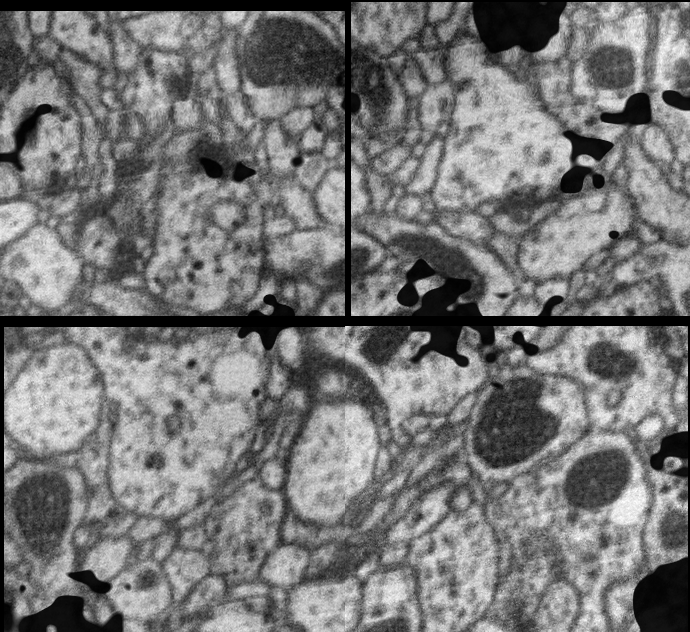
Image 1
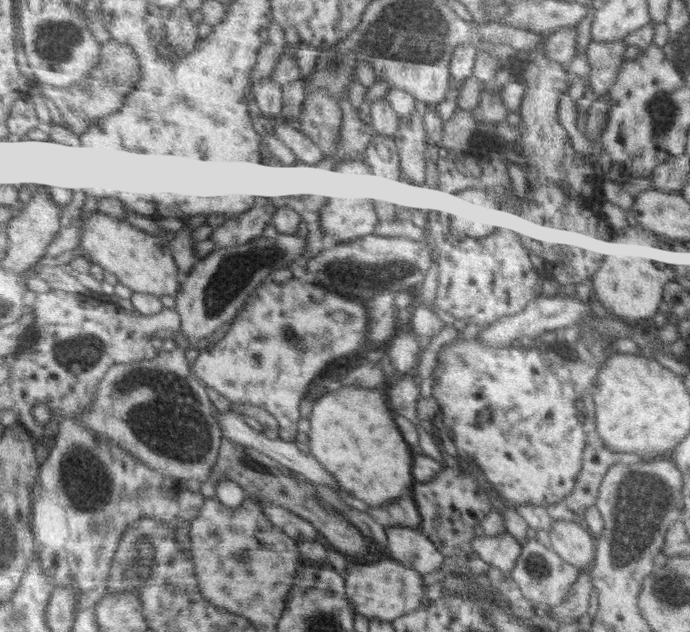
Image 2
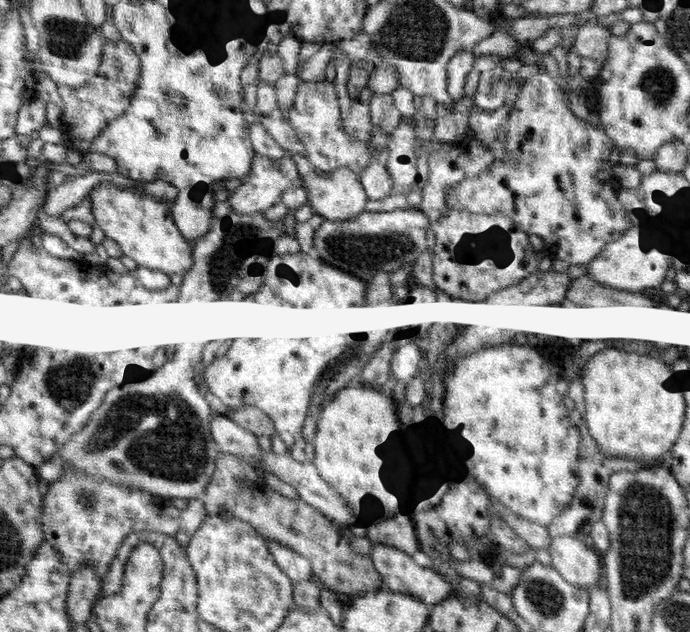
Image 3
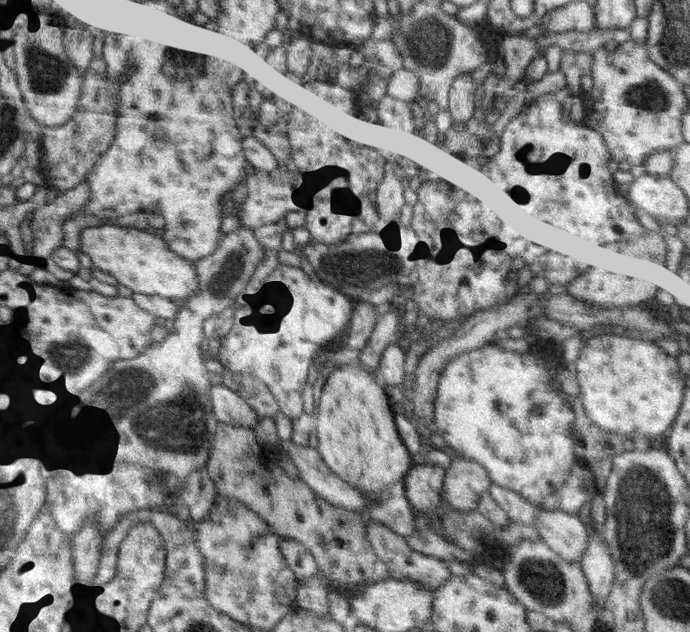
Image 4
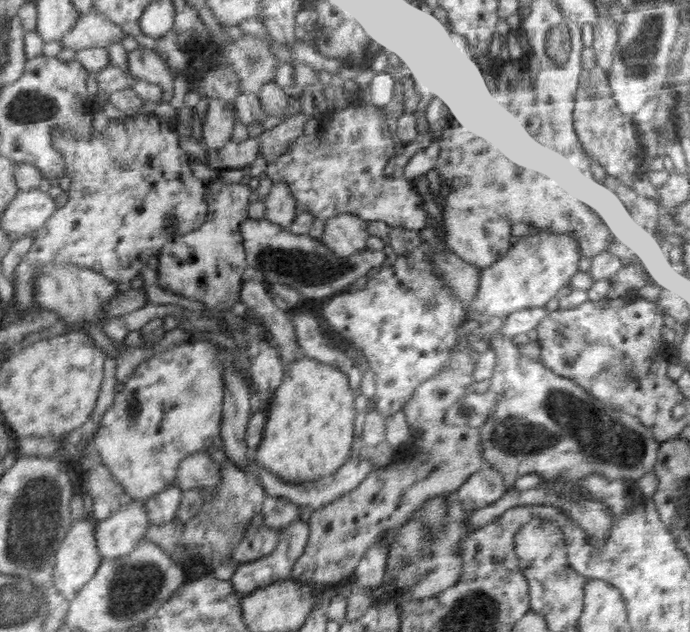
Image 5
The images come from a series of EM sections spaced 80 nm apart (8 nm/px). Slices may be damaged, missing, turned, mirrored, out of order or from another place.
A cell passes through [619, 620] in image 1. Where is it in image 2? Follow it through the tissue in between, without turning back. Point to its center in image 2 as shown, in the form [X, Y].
[60, 612]

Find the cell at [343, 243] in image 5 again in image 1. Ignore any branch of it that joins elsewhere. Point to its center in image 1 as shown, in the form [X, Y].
[338, 202]

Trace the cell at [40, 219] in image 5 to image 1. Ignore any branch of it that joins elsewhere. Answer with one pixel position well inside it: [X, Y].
[2, 221]

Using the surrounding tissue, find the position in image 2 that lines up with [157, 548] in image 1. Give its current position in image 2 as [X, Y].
[529, 536]

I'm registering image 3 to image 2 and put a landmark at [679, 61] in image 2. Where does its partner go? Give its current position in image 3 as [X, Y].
[674, 40]

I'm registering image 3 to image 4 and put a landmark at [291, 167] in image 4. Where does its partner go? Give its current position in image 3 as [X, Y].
[292, 150]

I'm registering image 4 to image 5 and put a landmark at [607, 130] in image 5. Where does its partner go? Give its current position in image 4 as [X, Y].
[73, 144]

